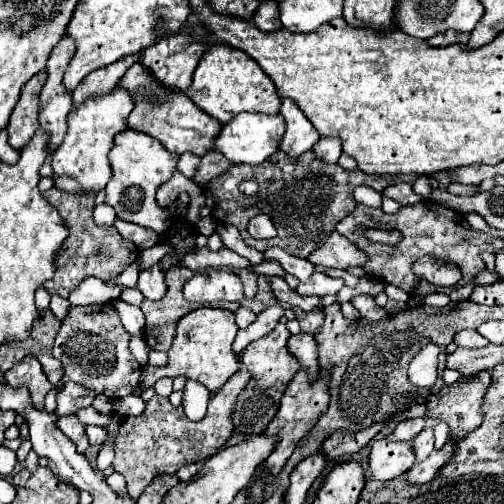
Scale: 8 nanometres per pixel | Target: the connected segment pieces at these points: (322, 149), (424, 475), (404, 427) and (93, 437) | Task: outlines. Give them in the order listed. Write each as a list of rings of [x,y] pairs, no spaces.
[[[321,138],[315,146],[313,146],[315,158],[327,162],[327,164],[337,164],[339,156],[341,156],[341,144],[335,138]]]
[[[449,438],[449,442],[445,444],[443,450],[433,452],[427,460],[423,460],[423,462],[419,462],[419,464],[413,464],[413,468],[403,474],[403,480],[409,482],[409,484],[413,484],[413,486],[419,486],[419,484],[425,484],[425,482],[433,480],[433,478],[435,478],[435,472],[437,472],[447,460],[451,460],[453,450],[455,450],[455,440]]]
[[[407,418],[407,420],[401,420],[395,426],[395,430],[391,434],[391,440],[411,442],[423,428],[425,428],[425,418]]]
[[[87,426],[87,438],[91,446],[103,446],[107,440],[107,428],[103,426]]]

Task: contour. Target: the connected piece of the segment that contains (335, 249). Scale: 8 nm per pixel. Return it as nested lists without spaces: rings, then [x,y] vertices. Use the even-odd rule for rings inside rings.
[[[333,230],[329,234],[327,242],[323,242],[319,248],[315,248],[307,260],[313,264],[327,266],[327,268],[347,270],[349,266],[361,266],[365,256],[351,240],[347,240],[337,230]]]

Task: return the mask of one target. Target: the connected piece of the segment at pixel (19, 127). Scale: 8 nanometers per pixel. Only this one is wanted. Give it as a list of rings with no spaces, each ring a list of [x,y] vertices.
[[[45,72],[35,74],[23,88],[17,106],[11,112],[9,124],[7,124],[7,134],[9,134],[9,144],[15,150],[21,150],[25,144],[31,142],[35,130],[39,128],[37,122],[37,100],[39,92],[47,80]]]

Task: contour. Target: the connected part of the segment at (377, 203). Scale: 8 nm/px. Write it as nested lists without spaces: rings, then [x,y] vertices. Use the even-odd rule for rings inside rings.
[[[357,186],[355,188],[355,200],[365,204],[365,206],[371,206],[371,208],[381,208],[381,202],[383,202],[383,196],[369,188],[369,186]]]

